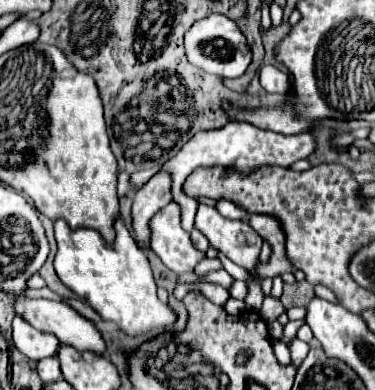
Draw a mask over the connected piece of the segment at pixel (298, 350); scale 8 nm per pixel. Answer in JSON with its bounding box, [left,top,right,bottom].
[288,338,308,364]

